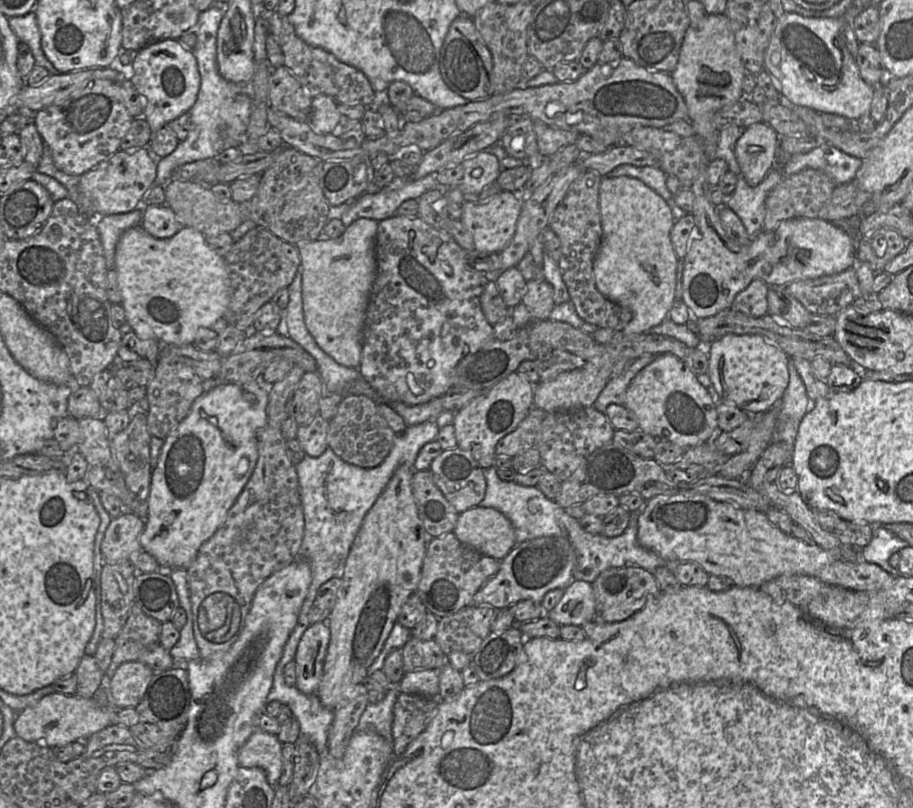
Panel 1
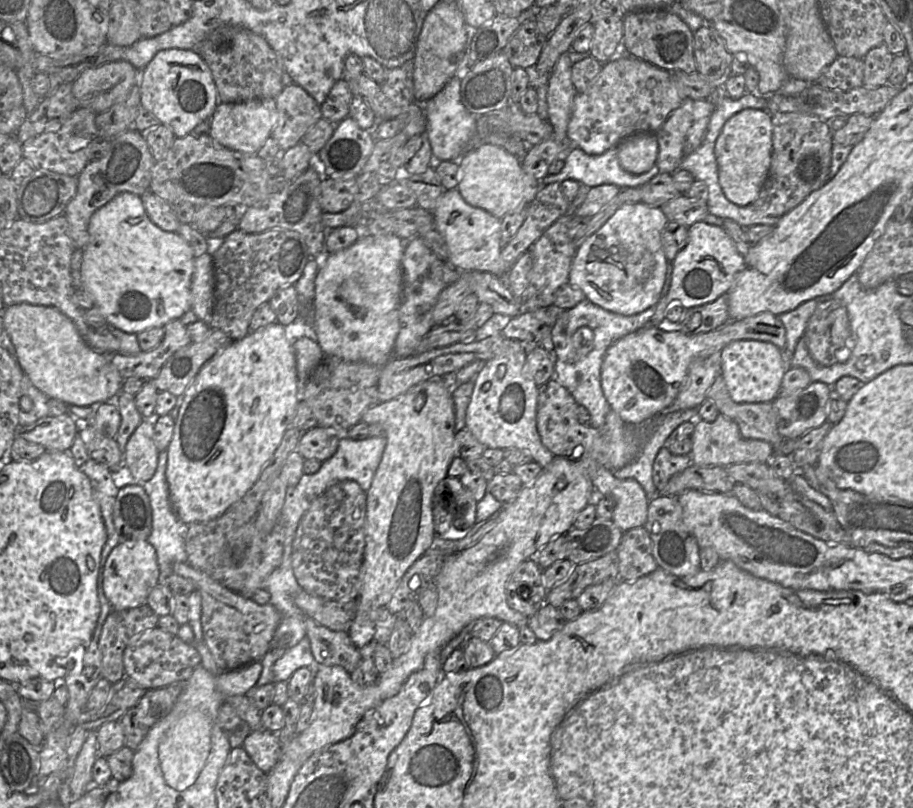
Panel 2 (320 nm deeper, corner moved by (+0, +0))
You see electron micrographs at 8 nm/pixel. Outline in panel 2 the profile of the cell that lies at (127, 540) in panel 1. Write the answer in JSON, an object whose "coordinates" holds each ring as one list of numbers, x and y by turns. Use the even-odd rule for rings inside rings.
{"coordinates":[[129,540,119,542,107,557,103,573,103,590,112,610,126,610,145,604,158,579,159,566,154,547,147,540]]}

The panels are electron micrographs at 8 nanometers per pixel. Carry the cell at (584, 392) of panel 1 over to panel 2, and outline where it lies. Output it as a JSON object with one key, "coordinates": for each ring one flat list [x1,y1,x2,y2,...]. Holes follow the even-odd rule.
{"coordinates":[[698,221,689,227,686,245,672,264,670,289,667,296,662,296,655,307,655,313,650,320,652,326,663,327,667,324,666,314,673,304,689,309,713,302,721,295,727,294,737,274,744,269,745,260,722,226]]}

